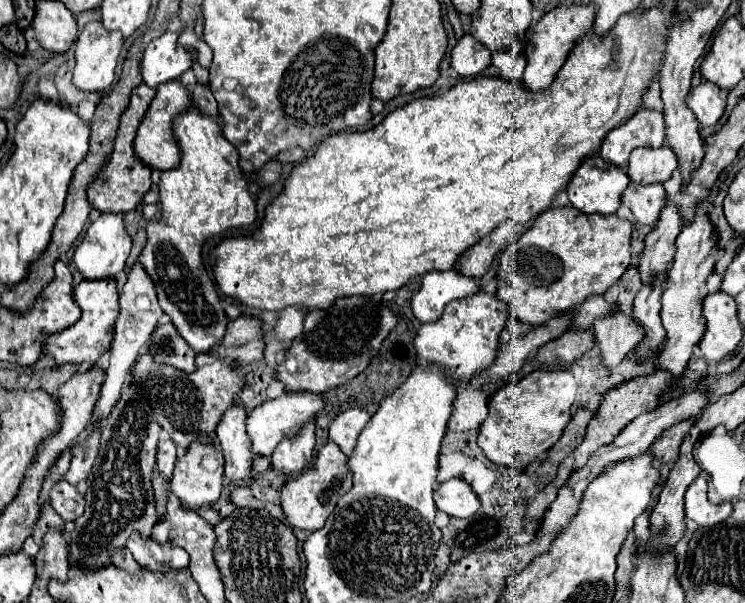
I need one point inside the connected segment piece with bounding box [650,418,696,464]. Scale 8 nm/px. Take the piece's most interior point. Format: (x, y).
(666, 448)

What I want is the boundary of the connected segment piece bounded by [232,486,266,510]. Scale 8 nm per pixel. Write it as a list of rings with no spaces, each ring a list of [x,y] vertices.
[[[240,486],[232,492],[232,502],[238,504],[238,506],[250,506],[250,508],[256,508],[256,510],[266,509],[264,501],[254,498],[250,488],[246,488],[246,486]]]

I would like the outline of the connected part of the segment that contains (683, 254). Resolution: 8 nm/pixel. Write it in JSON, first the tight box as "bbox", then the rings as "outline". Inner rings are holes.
{"bbox":[658,206,718,376],"outline":[[[696,206],[694,220],[682,220],[682,230],[676,238],[676,256],[672,270],[668,270],[666,278],[666,292],[662,294],[662,324],[666,328],[666,344],[658,356],[658,368],[676,372],[682,376],[686,364],[692,356],[694,344],[704,334],[704,316],[702,316],[702,300],[706,292],[706,278],[714,272],[716,264],[716,250],[718,250],[718,236],[710,222],[710,216]]]}

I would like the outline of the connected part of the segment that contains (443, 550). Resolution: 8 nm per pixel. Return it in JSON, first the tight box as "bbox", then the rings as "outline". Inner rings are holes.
{"bbox":[434,542,450,576],"outline":[[[440,542],[440,546],[438,546],[438,550],[436,550],[434,556],[434,561],[436,563],[438,574],[442,576],[442,574],[446,572],[446,568],[450,566],[450,548],[448,548],[444,542]]]}

